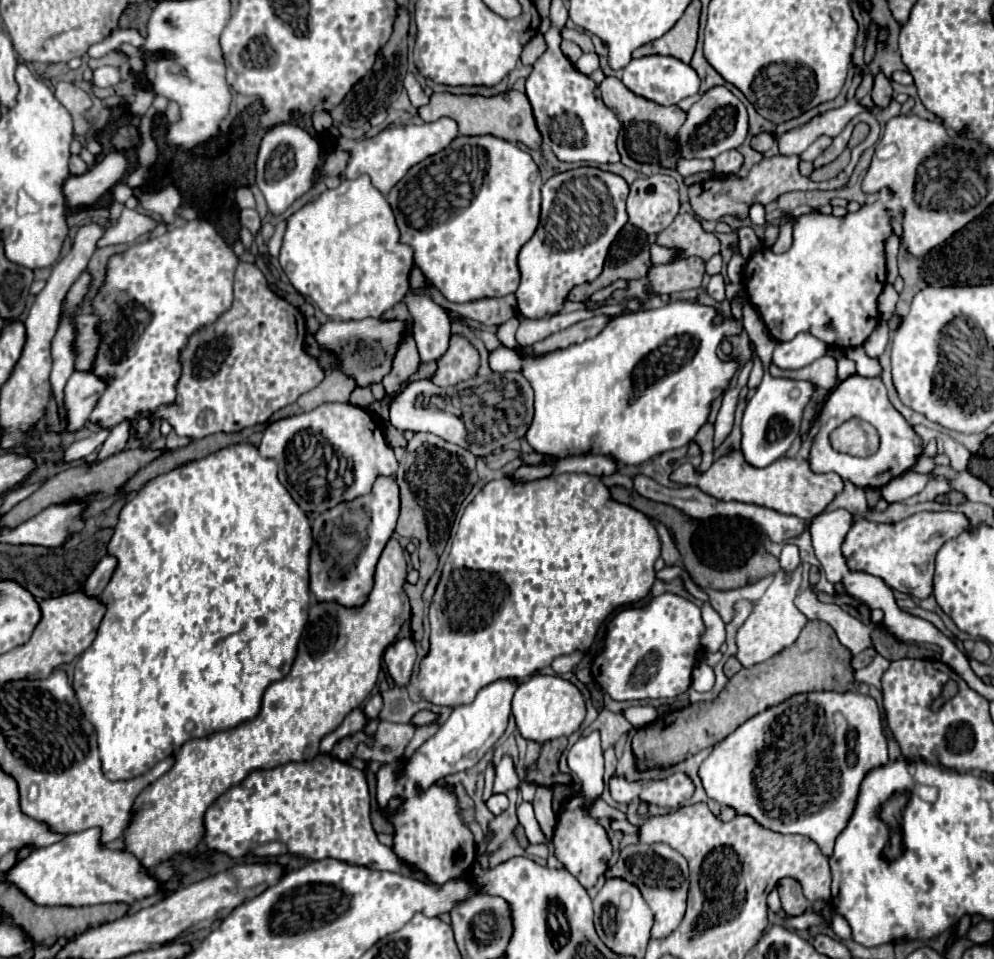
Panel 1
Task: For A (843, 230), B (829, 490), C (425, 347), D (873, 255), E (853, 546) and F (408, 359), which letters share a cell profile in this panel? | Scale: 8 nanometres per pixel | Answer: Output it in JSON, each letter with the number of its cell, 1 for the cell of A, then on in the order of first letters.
{"A":1,"B":2,"C":3,"D":1,"E":4,"F":5}

